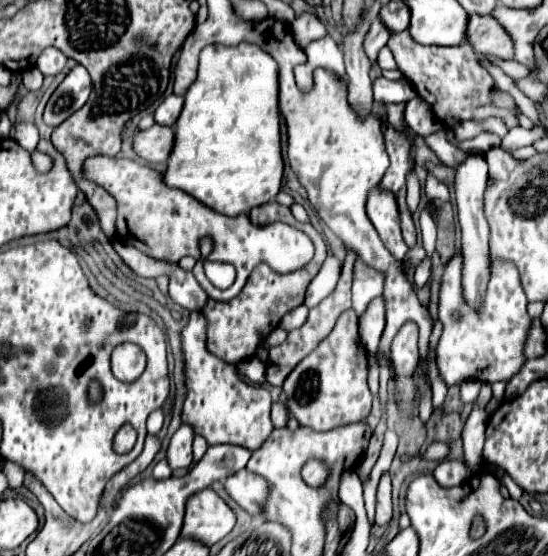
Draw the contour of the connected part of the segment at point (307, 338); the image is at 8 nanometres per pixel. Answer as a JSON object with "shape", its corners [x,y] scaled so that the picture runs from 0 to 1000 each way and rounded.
{"shape":[[[630,444],[630,451],[633,451],[633,462],[630,462],[630,469],[626,469],[626,491],[622,491],[622,502],[619,502],[611,523],[608,523],[589,545],[582,545],[575,556],[564,559],[564,570],[560,570],[557,585],[549,585],[549,588],[538,592],[538,595],[527,595],[524,610],[520,610],[513,621],[495,624],[495,631],[491,631],[491,649],[487,649],[487,689],[495,689],[495,692],[513,692],[513,689],[520,685],[520,678],[542,660],[542,653],[546,653],[557,638],[564,638],[564,635],[586,617],[586,610],[608,592],[611,574],[619,570],[619,563],[641,556],[641,505],[644,505],[644,477],[648,477],[651,462],[648,462],[644,451],[637,451],[637,444]]]}

